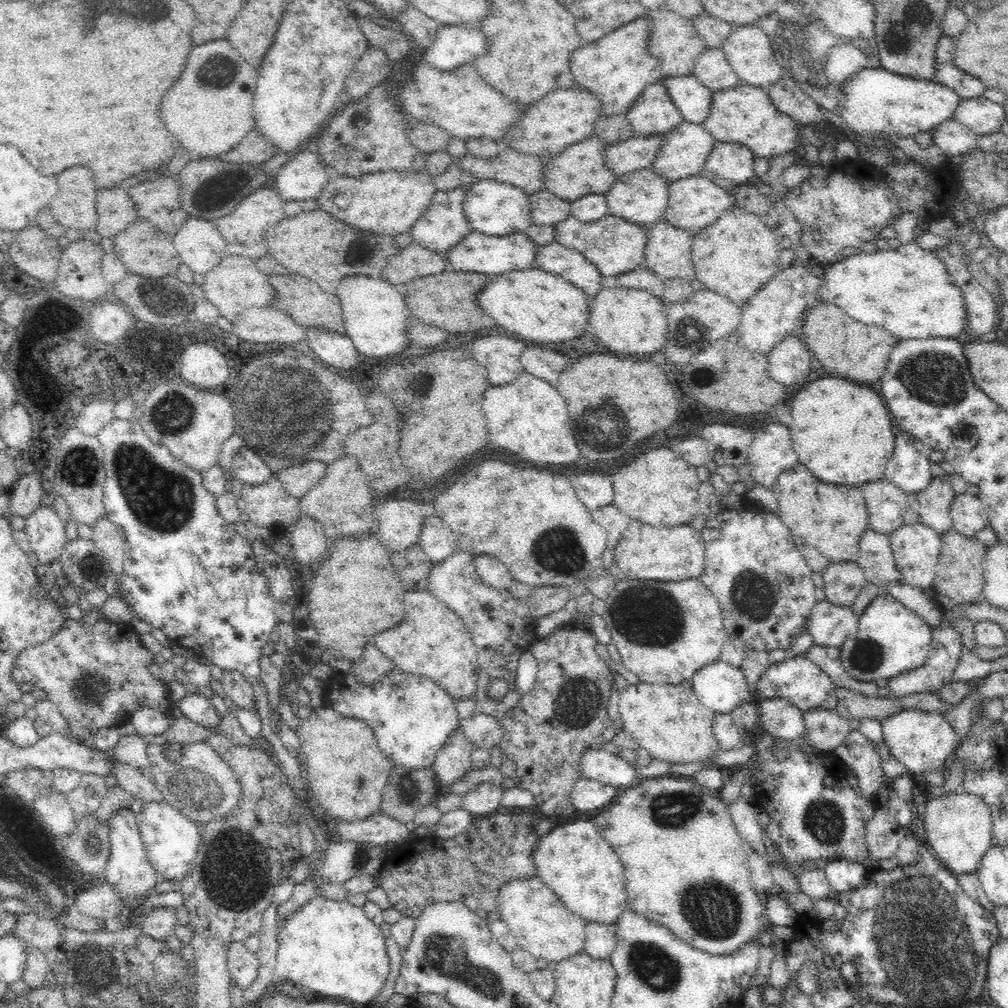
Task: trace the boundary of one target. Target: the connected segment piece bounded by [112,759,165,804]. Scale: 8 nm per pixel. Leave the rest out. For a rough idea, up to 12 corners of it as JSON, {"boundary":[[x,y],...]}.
{"boundary":[[116,759],[117,784],[143,800],[164,801],[152,779]]}

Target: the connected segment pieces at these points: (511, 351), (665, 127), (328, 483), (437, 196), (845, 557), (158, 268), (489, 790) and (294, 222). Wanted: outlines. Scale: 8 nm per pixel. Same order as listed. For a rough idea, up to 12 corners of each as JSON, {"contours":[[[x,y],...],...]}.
{"contours":[[[506,336],[472,342],[494,386],[510,384],[522,370],[526,344]],[[664,79],[625,115],[635,136],[669,133],[682,121]],[[338,458],[299,502],[328,538],[374,526],[356,458]],[[465,190],[436,191],[409,230],[412,243],[446,253],[471,230]],[[804,464],[771,490],[794,538],[831,563],[857,563],[869,529],[859,489]],[[136,219],[114,237],[113,255],[130,274],[174,275],[173,235]],[[480,783],[464,796],[470,814],[490,815],[501,807],[504,788]],[[322,210],[268,230],[268,254],[334,294],[380,276],[394,236],[362,234]]]}

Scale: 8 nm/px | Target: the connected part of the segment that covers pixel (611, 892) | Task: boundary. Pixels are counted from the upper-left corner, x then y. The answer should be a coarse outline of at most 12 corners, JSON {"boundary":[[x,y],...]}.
{"boundary":[[590,820],[552,828],[537,877],[586,922],[628,908],[624,865]]}

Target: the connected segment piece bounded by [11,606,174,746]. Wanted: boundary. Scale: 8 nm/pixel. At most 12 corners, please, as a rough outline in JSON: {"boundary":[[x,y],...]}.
{"boundary":[[94,606],[11,670],[93,746],[168,684],[130,623]]}

